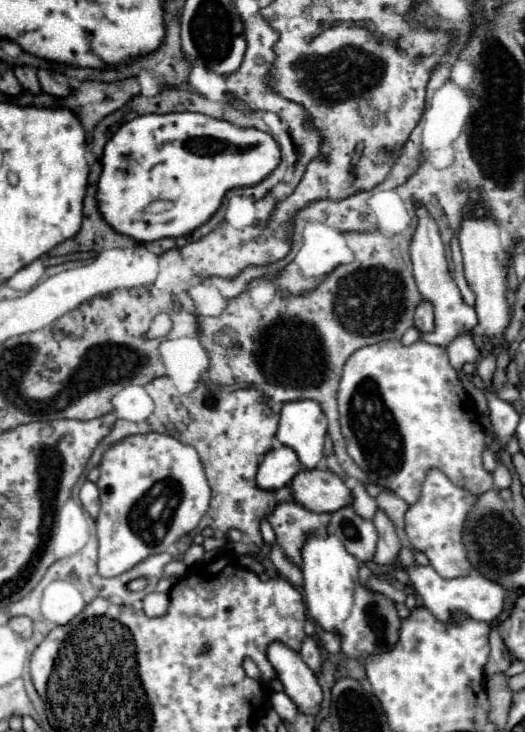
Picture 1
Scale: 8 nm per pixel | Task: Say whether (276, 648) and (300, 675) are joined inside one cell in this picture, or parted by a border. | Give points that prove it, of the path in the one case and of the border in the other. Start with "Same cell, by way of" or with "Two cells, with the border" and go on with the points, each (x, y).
Same cell, by way of (301, 668)

